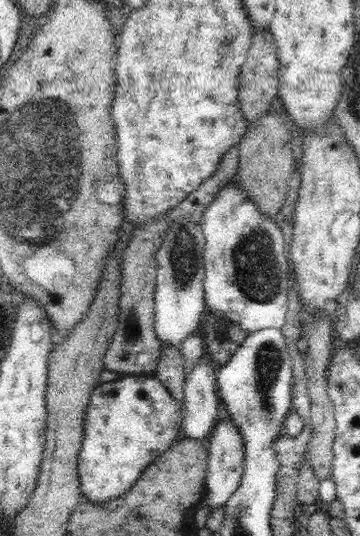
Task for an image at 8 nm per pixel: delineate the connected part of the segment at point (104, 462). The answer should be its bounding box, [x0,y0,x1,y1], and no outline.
[78,374,184,503]

